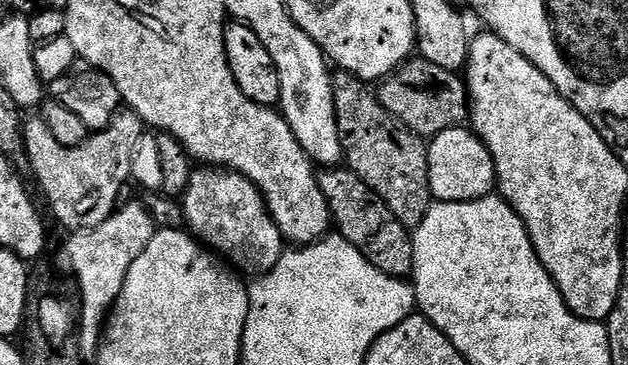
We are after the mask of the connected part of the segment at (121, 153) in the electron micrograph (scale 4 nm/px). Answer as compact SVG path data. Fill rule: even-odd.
M129 109L119 110L103 131L87 134L86 140L75 147L60 145L41 121L25 124L25 162L30 162L30 171L51 213L67 227L67 232L92 229L114 214L122 186L132 179L132 149L143 134L142 118Z

